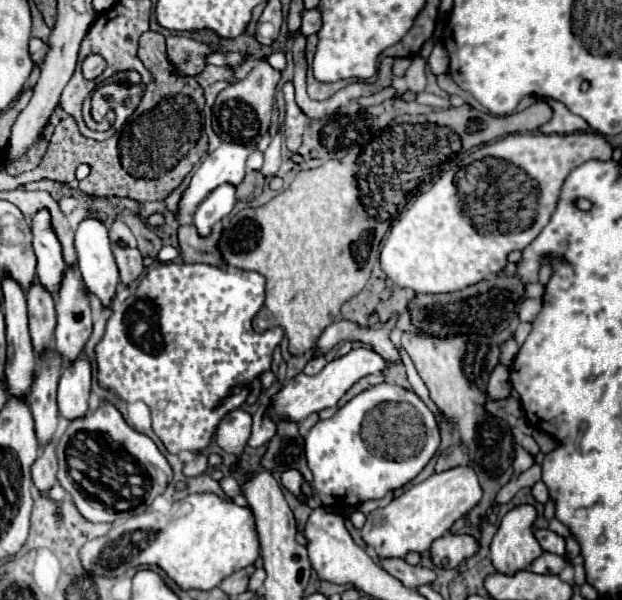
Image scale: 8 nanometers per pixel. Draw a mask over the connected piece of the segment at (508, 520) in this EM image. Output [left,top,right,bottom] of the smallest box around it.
[491,505,543,575]

